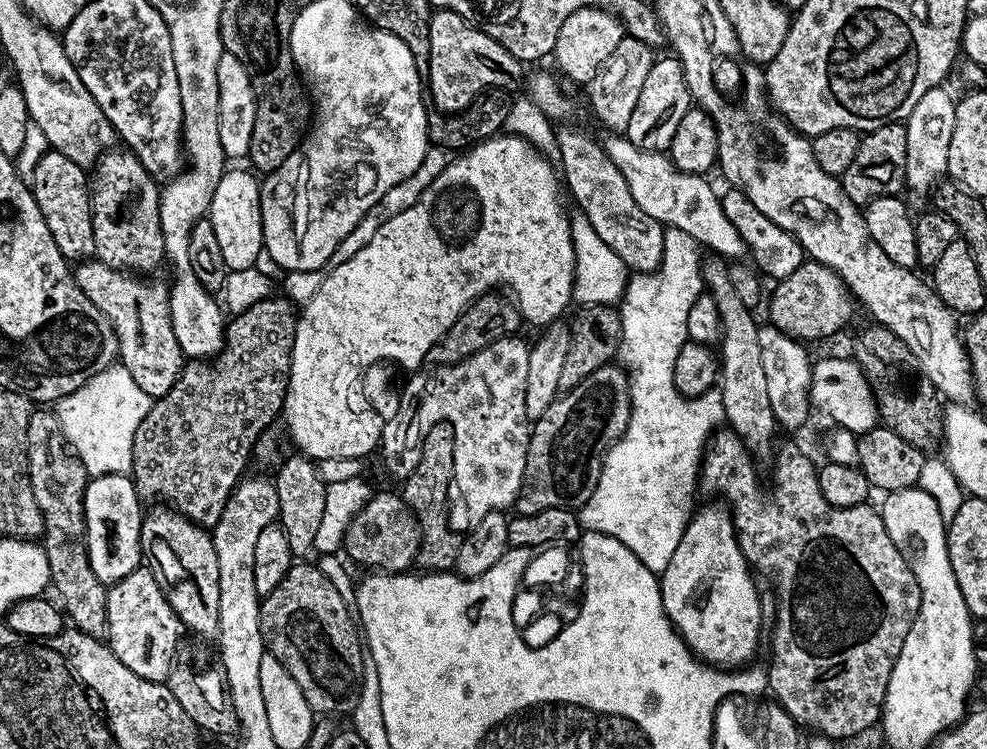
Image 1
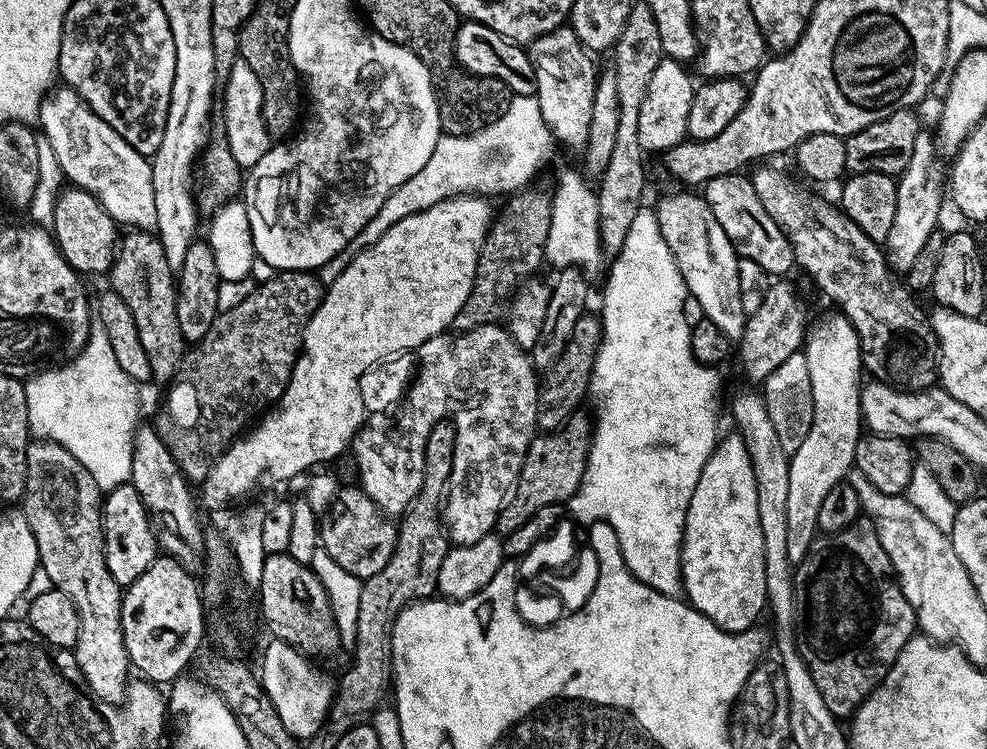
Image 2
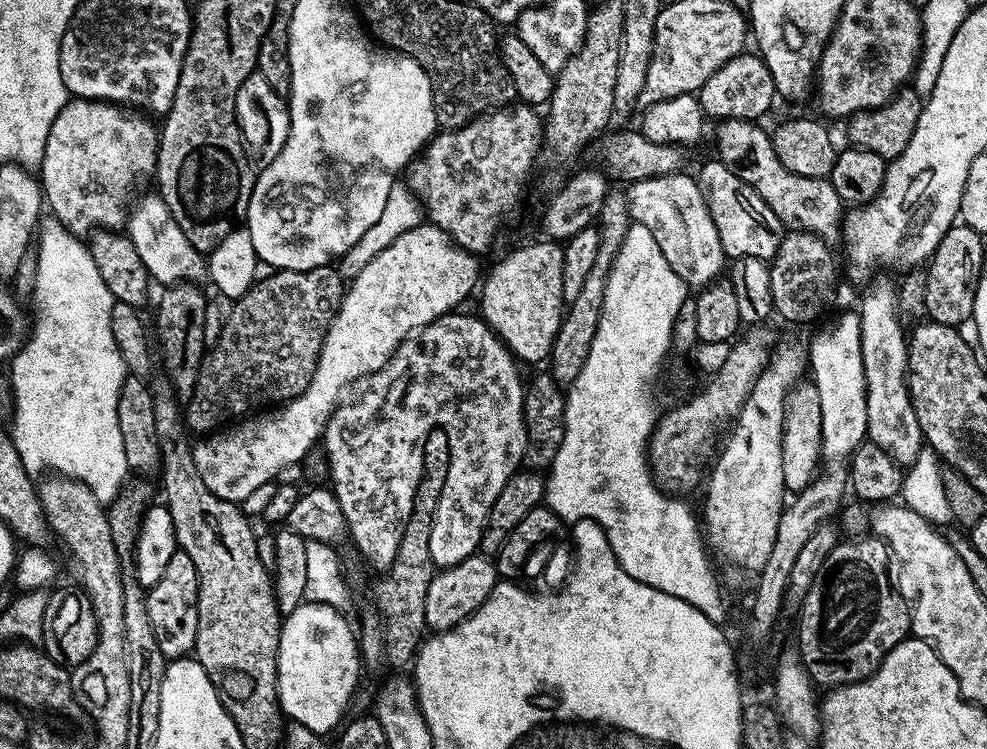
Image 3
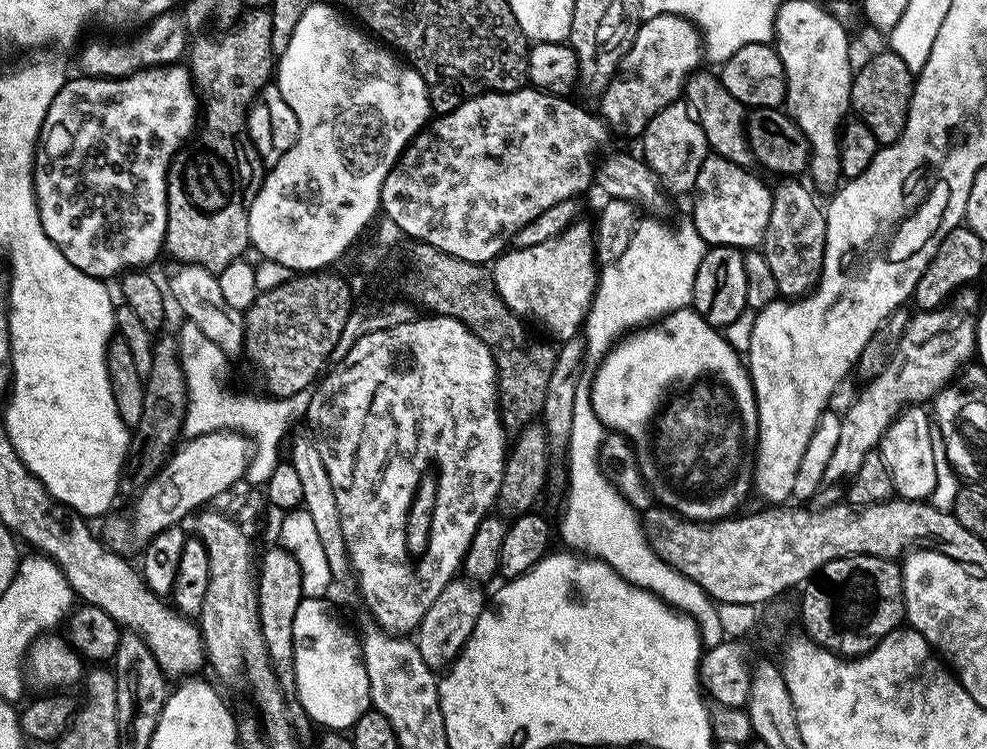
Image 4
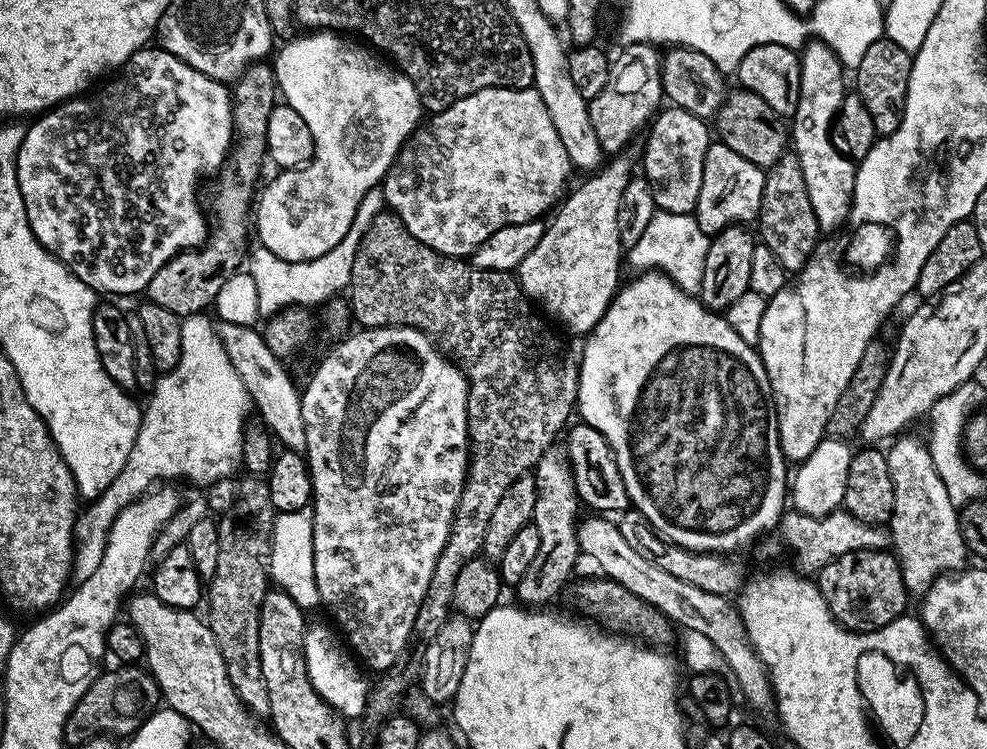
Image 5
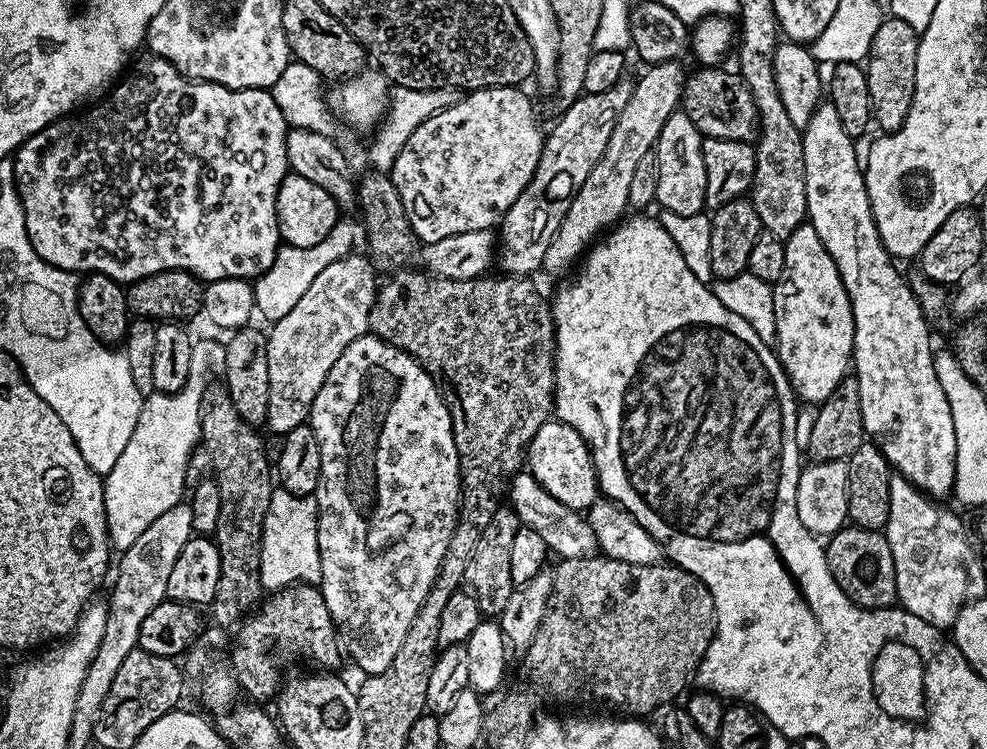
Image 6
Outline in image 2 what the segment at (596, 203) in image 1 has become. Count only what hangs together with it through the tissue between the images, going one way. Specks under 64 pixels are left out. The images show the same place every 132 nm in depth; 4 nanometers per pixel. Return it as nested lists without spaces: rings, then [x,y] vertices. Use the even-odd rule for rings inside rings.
[[[561,26],[533,40],[527,49],[536,75],[536,101],[540,104],[542,118],[552,132],[557,145],[583,149],[590,134],[590,110],[594,106],[594,90],[598,67],[571,26]]]

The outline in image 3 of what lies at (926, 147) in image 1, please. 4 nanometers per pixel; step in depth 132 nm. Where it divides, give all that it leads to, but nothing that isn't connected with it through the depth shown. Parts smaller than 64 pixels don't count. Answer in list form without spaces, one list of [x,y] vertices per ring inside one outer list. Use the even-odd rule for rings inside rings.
[[[874,285],[858,306],[858,313],[861,322],[862,370],[865,376],[867,439],[882,446],[882,450],[886,450],[886,454],[890,454],[890,458],[902,466],[911,466],[926,441],[908,393],[908,351],[906,332],[900,329],[897,285]]]

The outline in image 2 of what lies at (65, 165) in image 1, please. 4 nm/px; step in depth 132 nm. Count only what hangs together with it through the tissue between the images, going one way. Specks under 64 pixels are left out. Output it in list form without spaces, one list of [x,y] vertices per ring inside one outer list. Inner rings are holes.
[[[68,186],[61,191],[54,206],[54,222],[50,229],[64,261],[81,274],[111,269],[118,247],[118,225],[112,215],[84,188]]]

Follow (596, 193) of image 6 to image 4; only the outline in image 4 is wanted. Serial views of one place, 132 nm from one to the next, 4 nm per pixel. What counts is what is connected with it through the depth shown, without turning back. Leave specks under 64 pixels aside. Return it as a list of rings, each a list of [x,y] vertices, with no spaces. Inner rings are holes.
[[[577,220],[562,234],[547,242],[524,248],[510,248],[498,256],[492,273],[495,288],[520,319],[535,322],[558,341],[579,335],[596,291],[598,266],[594,252],[595,229]]]

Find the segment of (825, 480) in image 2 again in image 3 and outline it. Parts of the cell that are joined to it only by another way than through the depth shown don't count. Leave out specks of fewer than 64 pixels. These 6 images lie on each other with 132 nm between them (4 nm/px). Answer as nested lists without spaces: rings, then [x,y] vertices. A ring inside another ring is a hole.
[[[854,310],[846,312],[834,324],[816,333],[808,342],[806,358],[822,409],[821,457],[825,461],[845,461],[864,442],[868,432],[859,313]]]

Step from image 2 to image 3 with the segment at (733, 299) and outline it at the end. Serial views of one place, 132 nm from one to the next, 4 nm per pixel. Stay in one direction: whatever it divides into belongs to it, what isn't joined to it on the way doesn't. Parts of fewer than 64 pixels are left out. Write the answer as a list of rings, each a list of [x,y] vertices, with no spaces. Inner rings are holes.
[[[675,172],[662,178],[634,180],[627,185],[626,193],[629,217],[650,230],[678,278],[700,290],[725,271],[726,253],[718,238],[718,226],[714,226],[714,218],[710,218],[710,210],[702,198],[702,190],[691,175]]]

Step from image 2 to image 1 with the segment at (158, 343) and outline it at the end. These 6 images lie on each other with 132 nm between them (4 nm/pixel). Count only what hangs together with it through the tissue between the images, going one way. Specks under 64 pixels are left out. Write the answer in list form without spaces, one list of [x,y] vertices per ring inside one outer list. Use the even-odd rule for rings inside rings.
[[[105,151],[94,165],[96,180],[94,176],[90,184],[94,256],[111,268],[152,274],[165,261],[160,221],[161,185],[132,151],[123,151]]]

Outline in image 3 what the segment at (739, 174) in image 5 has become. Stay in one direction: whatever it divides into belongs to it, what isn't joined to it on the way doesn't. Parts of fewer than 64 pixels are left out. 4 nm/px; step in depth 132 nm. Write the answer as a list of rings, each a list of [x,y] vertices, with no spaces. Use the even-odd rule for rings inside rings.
[[[719,158],[711,159],[701,166],[700,173],[695,173],[694,179],[702,190],[702,198],[710,210],[710,218],[714,218],[714,226],[718,226],[718,238],[722,242],[725,253],[732,258],[749,256],[765,262],[771,261],[780,245],[782,235],[780,217],[774,214],[774,210],[770,210],[770,206],[766,206],[766,202],[762,202],[762,198],[749,184],[742,182],[742,178],[738,178],[738,174],[731,172]]]

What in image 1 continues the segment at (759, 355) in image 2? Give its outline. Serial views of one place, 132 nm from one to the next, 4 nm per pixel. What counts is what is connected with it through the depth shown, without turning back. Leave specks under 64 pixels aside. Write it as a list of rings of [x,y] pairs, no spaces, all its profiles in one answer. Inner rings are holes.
[[[805,259],[798,270],[794,270],[794,274],[779,281],[775,287],[773,292],[771,289],[770,299],[767,301],[768,316],[772,319],[769,320],[771,327],[782,330],[795,340],[824,340],[827,336],[842,331],[852,320],[852,293],[844,287],[844,281],[833,268],[827,268],[817,260]]]

